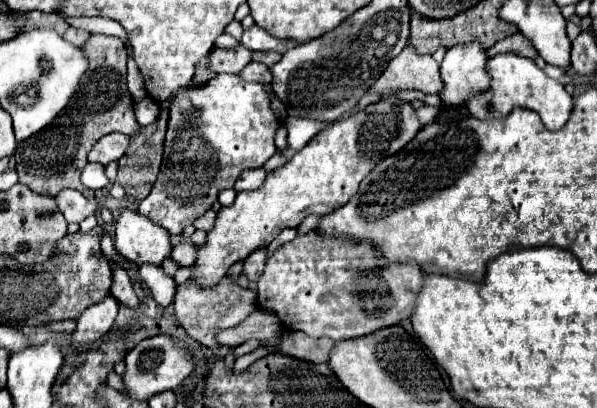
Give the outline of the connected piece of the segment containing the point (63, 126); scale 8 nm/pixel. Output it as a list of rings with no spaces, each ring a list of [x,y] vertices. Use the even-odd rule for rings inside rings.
[[[92,34],[82,46],[84,56],[88,58],[88,70],[82,74],[78,90],[74,92],[70,104],[40,132],[16,146],[16,172],[20,182],[30,186],[38,194],[56,196],[60,190],[72,188],[80,190],[88,198],[95,198],[95,192],[82,186],[80,172],[86,166],[86,154],[92,146],[106,134],[124,132],[136,136],[140,126],[134,118],[134,102],[126,86],[126,60],[128,54],[122,46],[122,40],[116,36]]]

